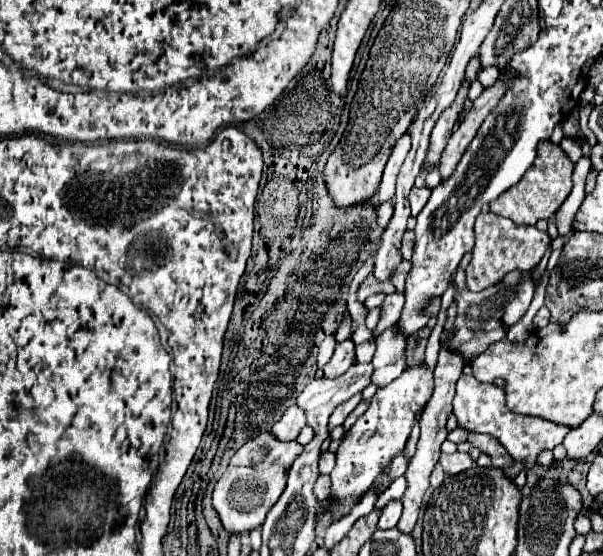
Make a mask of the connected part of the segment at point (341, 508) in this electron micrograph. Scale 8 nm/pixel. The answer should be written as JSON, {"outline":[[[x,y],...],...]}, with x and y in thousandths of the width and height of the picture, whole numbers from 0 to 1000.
{"outline":[[[706,656],[670,667],[647,692],[627,700],[617,714],[610,739],[587,761],[580,775],[574,775],[574,790],[567,793],[557,815],[557,840],[547,851],[551,858],[551,923],[527,923],[527,941],[544,948],[564,937],[590,905],[594,890],[610,883],[624,854],[647,833],[647,826],[663,815],[680,786],[680,775],[690,757],[690,743],[710,725],[720,703],[716,667]]]}

